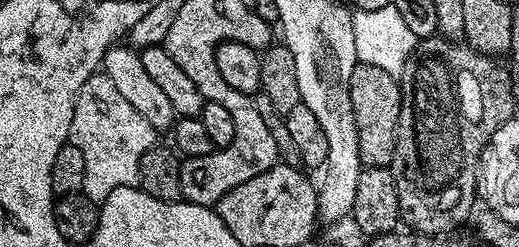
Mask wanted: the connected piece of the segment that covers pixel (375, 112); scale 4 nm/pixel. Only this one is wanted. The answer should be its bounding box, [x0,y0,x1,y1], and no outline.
[350,63,400,167]

